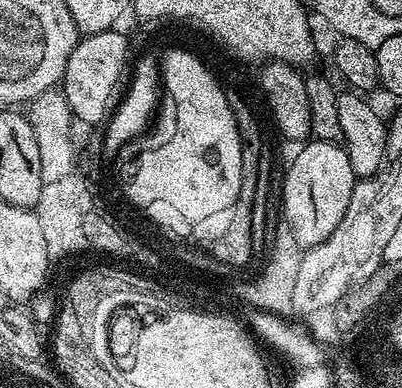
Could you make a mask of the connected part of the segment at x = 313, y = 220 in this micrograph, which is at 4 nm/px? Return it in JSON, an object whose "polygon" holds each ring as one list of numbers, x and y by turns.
{"polygon":[[311,139,300,149,283,177,283,213,291,228,290,236,299,245,310,247,322,244,338,228,357,178,342,144]]}

